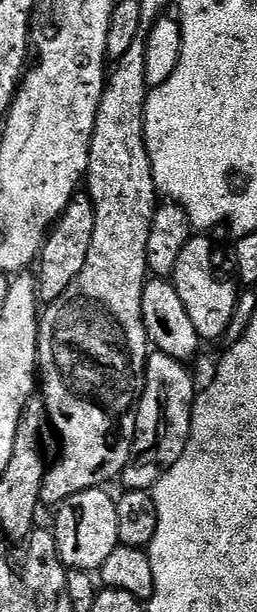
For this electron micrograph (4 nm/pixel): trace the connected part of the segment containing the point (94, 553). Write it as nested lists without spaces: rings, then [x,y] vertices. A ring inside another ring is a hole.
[[[97,488],[78,492],[60,503],[56,514],[56,550],[64,565],[74,570],[99,571],[100,565],[120,545],[118,536],[117,499],[107,494],[107,489]]]

